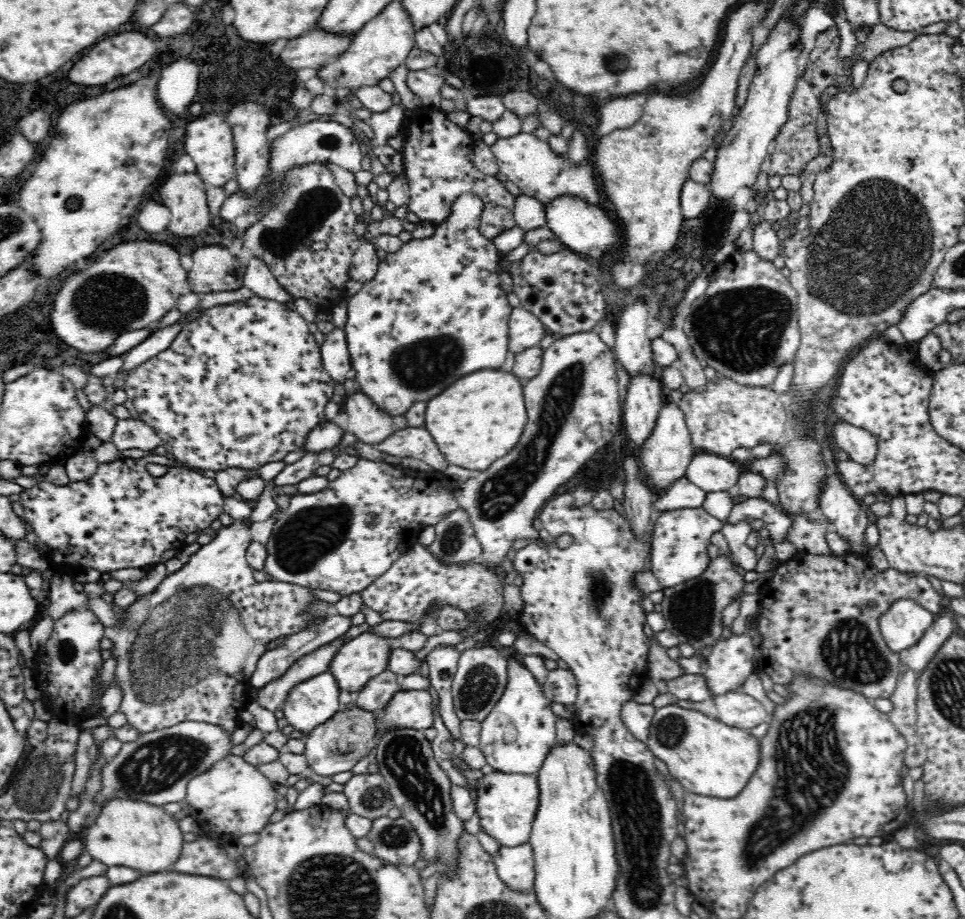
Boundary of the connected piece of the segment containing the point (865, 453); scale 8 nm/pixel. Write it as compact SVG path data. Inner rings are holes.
M843 421L835 426L831 438L835 440L836 448L847 452L854 462L862 466L874 464L879 444L871 432Z

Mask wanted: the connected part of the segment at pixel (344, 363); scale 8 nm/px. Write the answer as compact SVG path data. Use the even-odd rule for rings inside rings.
M335 327L330 334L326 335L325 343L320 346L320 353L328 375L336 384L343 384L347 380L346 375L352 370L345 330Z

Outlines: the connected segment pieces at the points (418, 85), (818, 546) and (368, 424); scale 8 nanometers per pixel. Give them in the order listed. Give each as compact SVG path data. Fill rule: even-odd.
M409 70L406 82L412 92L421 98L423 106L431 109L440 108L442 97L439 88L444 85L444 81L438 76L437 71Z
M795 515L794 519L796 524L792 532L788 532L788 537L796 543L799 552L832 553L826 545L826 534L832 530L830 521L826 517L809 521L805 515Z
M362 390L350 394L342 403L342 410L348 414L347 430L364 443L381 443L395 431L393 416L374 403L374 399Z

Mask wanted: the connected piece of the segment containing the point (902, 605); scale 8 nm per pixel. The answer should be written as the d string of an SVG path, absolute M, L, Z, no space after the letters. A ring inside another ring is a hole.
M902 598L880 616L878 624L888 649L899 655L920 642L935 620L936 613L929 612L914 600Z

